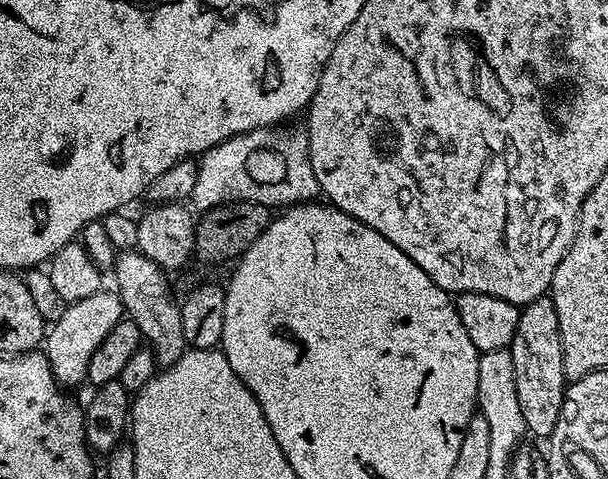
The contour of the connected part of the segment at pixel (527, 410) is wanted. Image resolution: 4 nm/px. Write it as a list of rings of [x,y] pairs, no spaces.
[[[546,295],[520,306],[519,327],[515,327],[513,341],[509,344],[511,359],[515,363],[515,392],[519,394],[519,408],[523,411],[523,423],[530,434],[537,437],[553,437],[557,432],[559,411],[563,407],[567,382],[563,371],[563,343],[559,335],[559,315],[555,315],[552,296]]]

